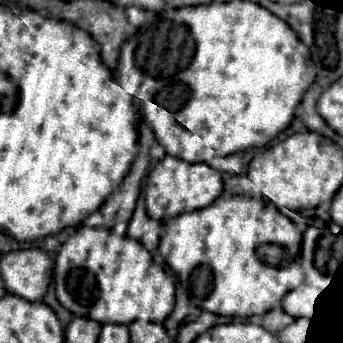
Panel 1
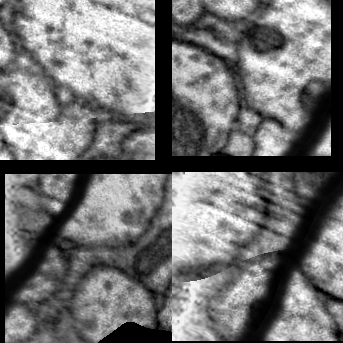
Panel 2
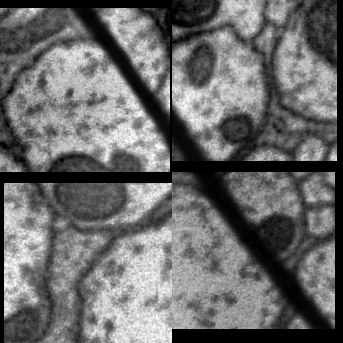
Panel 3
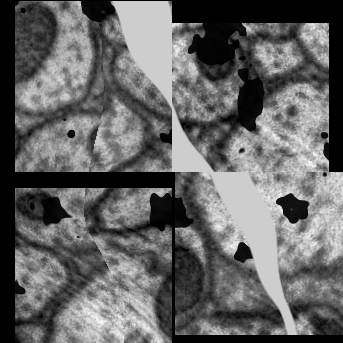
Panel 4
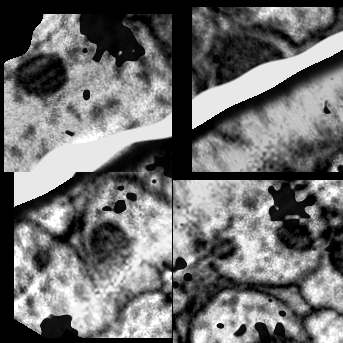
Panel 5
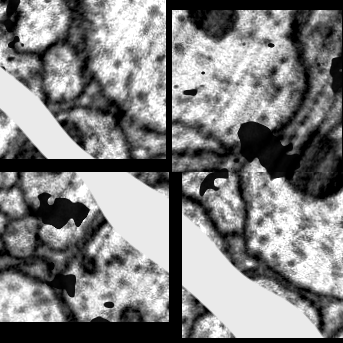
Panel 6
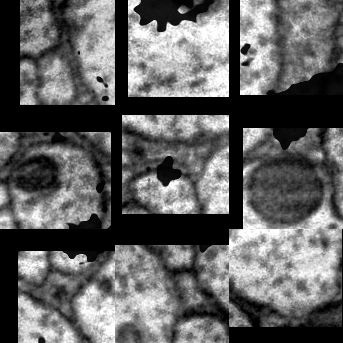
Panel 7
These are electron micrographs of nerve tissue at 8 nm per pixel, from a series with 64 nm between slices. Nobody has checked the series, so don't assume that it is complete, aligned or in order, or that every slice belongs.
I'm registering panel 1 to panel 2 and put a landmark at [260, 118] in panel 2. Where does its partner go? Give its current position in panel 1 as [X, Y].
[277, 309]

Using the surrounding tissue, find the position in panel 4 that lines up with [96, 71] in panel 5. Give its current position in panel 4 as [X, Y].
[328, 207]

